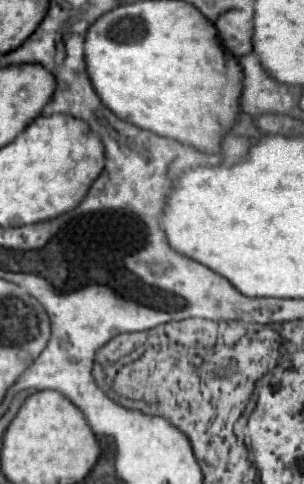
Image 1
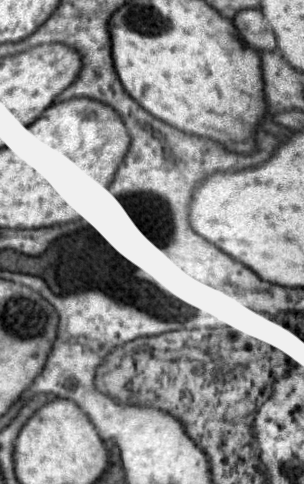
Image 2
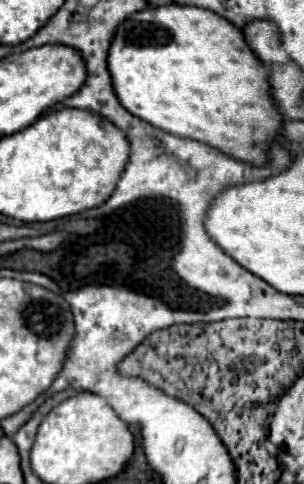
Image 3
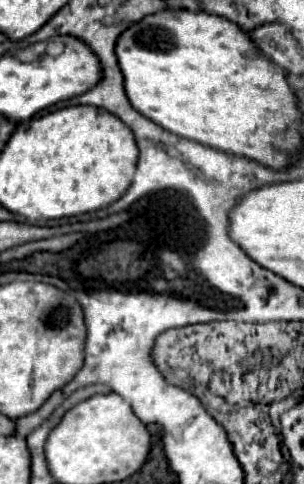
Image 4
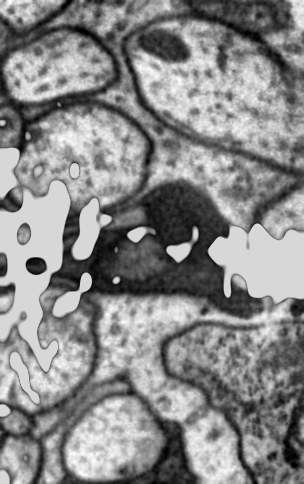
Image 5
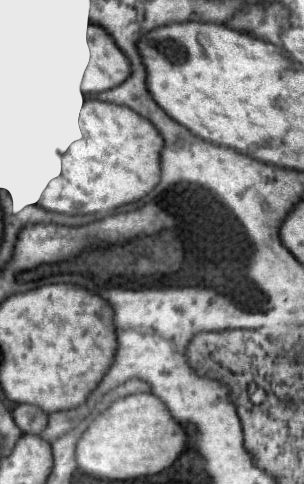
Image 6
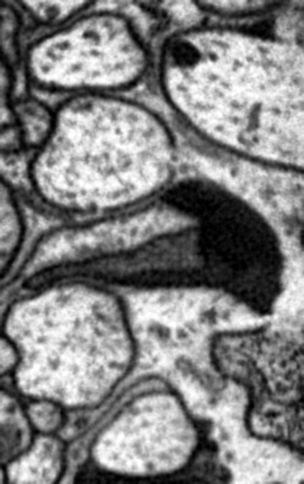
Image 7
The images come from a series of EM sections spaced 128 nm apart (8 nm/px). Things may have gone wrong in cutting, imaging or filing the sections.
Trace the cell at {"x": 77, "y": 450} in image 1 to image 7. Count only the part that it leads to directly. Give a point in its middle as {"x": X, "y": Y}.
{"x": 152, "y": 438}

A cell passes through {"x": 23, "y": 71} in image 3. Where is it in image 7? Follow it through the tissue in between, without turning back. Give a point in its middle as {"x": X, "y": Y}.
{"x": 97, "y": 53}

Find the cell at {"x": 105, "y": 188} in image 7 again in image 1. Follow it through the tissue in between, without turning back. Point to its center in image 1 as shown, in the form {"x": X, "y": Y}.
{"x": 46, "y": 171}

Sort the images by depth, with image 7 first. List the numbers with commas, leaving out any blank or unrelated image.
7, 6, 5, 4, 3, 2, 1

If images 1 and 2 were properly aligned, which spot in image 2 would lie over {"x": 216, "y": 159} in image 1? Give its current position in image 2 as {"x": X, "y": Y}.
{"x": 220, "y": 154}

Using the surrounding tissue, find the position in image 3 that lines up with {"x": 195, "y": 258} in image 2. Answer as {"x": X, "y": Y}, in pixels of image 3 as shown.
{"x": 189, "y": 265}

